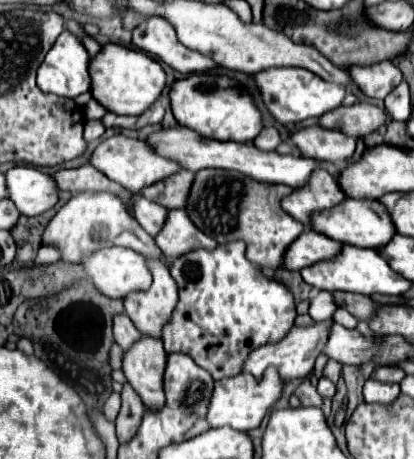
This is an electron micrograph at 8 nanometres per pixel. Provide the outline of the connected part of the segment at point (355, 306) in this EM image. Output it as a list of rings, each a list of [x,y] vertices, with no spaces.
[[[334,290],[332,298],[334,298],[336,306],[346,308],[352,316],[356,316],[360,320],[366,320],[368,316],[372,316],[372,312],[380,306],[380,304],[372,302],[368,296],[354,294],[354,292],[338,292],[338,290]]]

